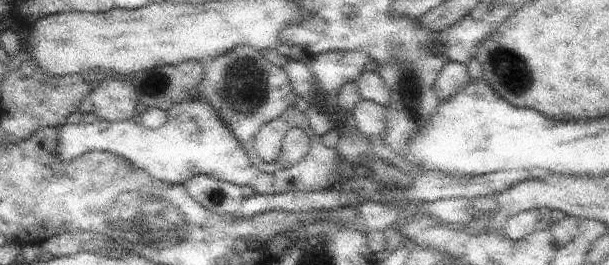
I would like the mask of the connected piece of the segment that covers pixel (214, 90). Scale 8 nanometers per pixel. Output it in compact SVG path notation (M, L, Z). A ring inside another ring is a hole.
M243 45L209 61L205 65L205 77L200 83L194 98L207 101L207 105L221 115L221 121L229 125L249 161L260 171L281 171L305 158L311 145L309 137L303 131L289 131L284 138L279 159L271 163L263 161L255 149L255 135L259 133L259 129L265 123L281 117L289 107L295 106L297 96L285 69L271 64L260 51L253 49L251 45Z

